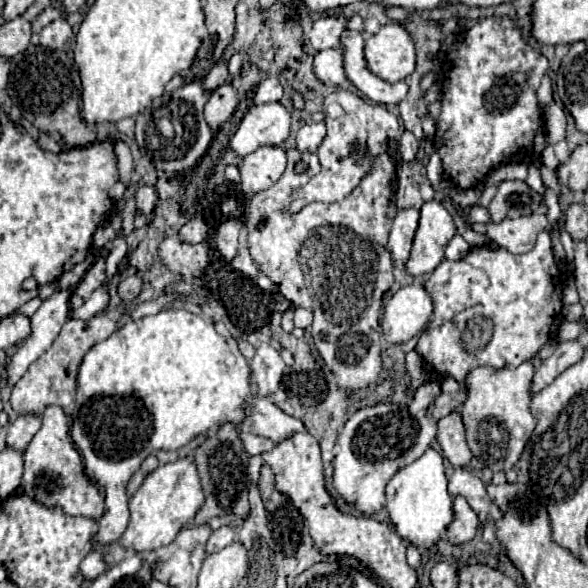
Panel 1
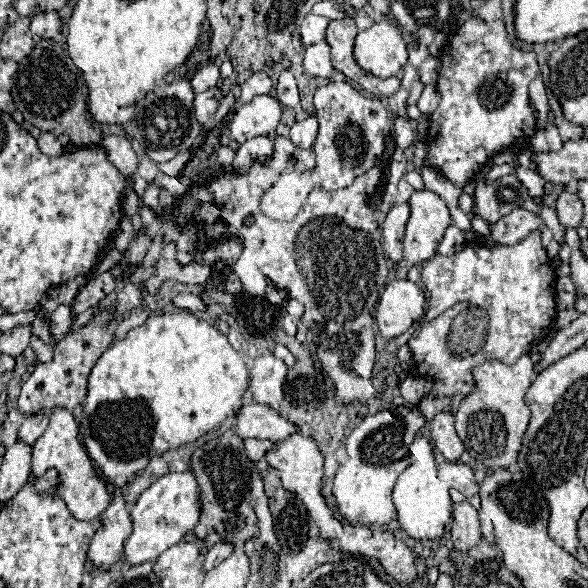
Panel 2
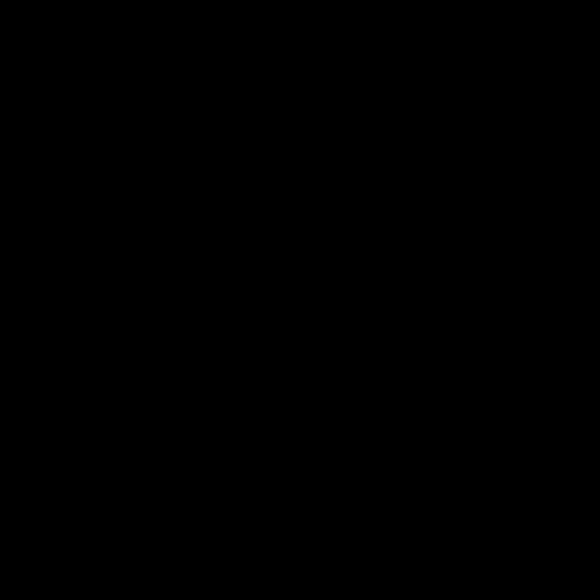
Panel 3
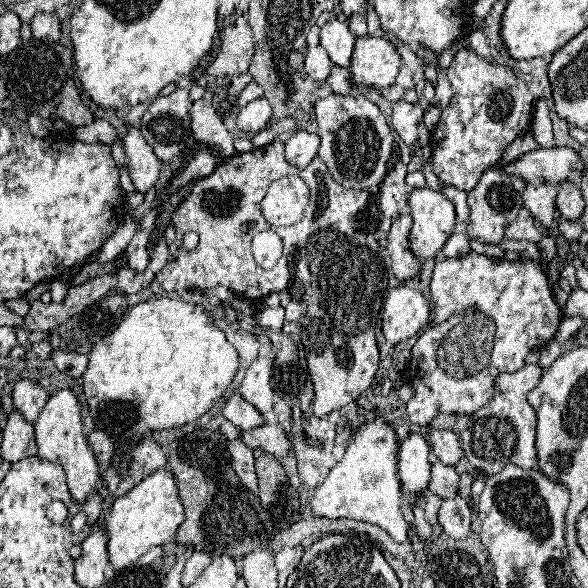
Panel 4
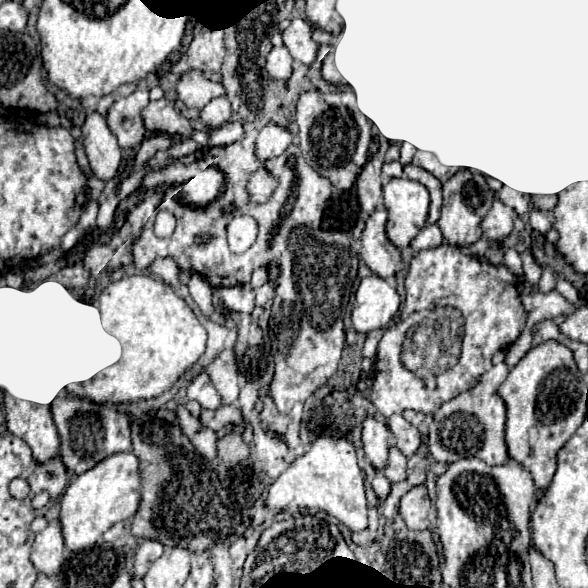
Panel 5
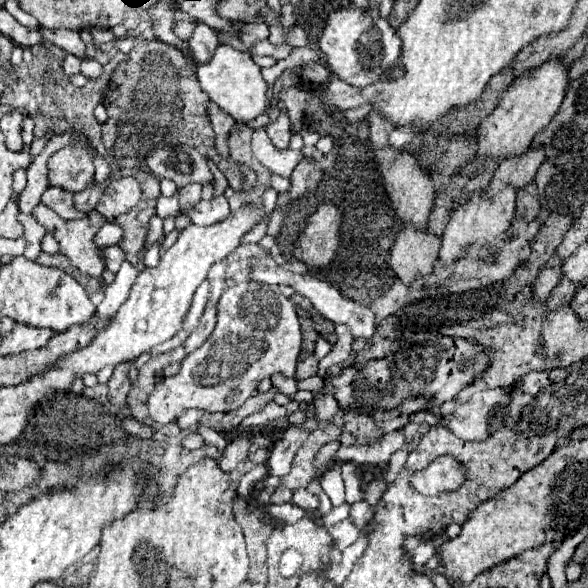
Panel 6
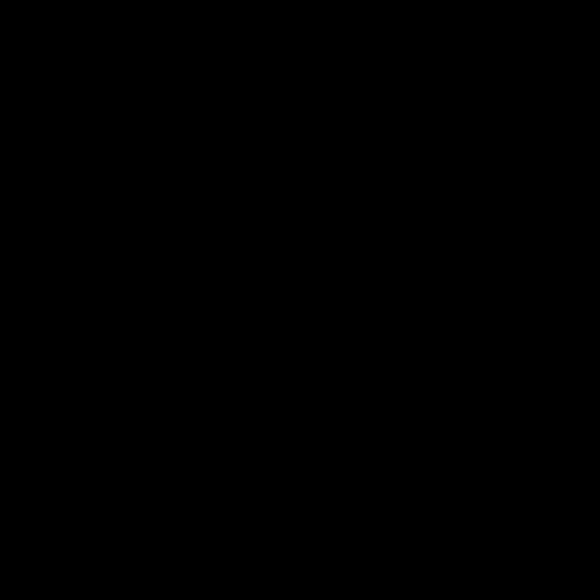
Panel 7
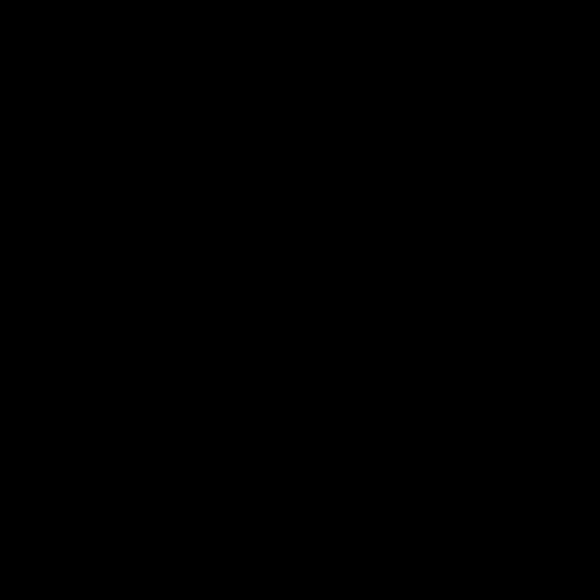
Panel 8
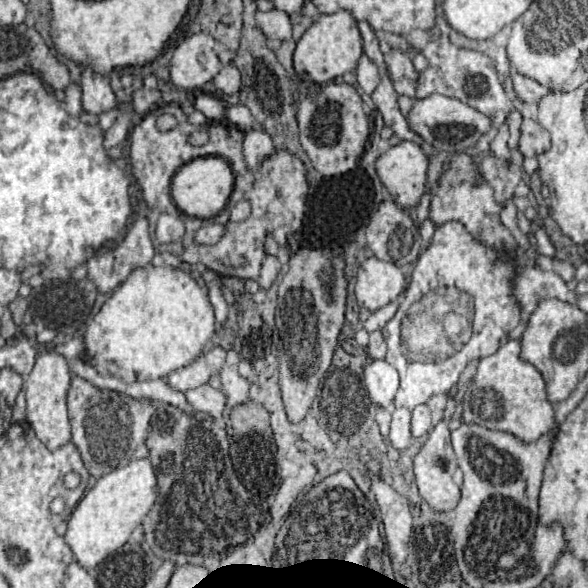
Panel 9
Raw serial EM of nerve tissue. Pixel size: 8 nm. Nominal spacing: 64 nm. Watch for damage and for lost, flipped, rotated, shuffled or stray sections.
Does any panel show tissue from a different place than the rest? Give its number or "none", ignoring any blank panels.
6

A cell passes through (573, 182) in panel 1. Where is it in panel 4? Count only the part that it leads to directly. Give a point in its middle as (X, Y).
(544, 166)

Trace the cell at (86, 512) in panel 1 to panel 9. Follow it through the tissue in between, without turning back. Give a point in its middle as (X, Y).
(46, 389)

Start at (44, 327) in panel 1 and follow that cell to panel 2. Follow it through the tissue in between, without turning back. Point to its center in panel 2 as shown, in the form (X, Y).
(59, 321)

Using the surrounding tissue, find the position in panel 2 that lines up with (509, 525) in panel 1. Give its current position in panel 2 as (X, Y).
(503, 519)

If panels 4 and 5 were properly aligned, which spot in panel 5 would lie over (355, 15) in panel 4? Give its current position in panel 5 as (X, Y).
(323, 20)

